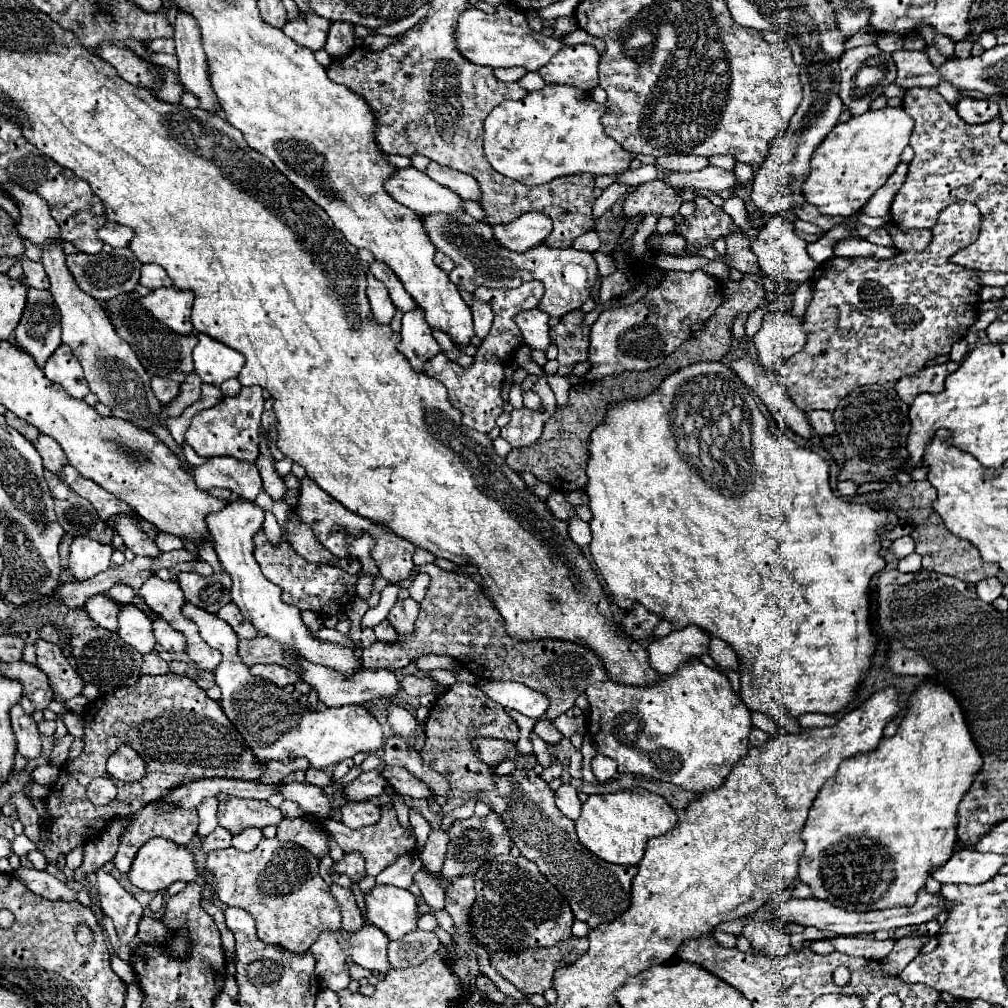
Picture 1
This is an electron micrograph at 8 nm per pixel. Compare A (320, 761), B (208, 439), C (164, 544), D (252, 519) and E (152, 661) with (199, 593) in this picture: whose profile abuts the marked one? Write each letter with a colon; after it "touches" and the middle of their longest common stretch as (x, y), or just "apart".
A: touches (200, 608)
B: apart
C: apart
D: touches (231, 583)
E: apart

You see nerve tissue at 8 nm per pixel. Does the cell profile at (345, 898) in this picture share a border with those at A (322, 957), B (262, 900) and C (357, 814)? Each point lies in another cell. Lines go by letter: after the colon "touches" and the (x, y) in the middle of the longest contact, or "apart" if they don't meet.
A: touches (352, 929)
B: touches (339, 905)
C: apart

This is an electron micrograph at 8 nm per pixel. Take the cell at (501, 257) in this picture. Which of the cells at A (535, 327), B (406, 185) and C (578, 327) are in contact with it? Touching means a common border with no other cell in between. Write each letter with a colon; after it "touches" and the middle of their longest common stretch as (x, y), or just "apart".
A: touches (544, 311)
B: touches (442, 211)
C: touches (569, 311)

